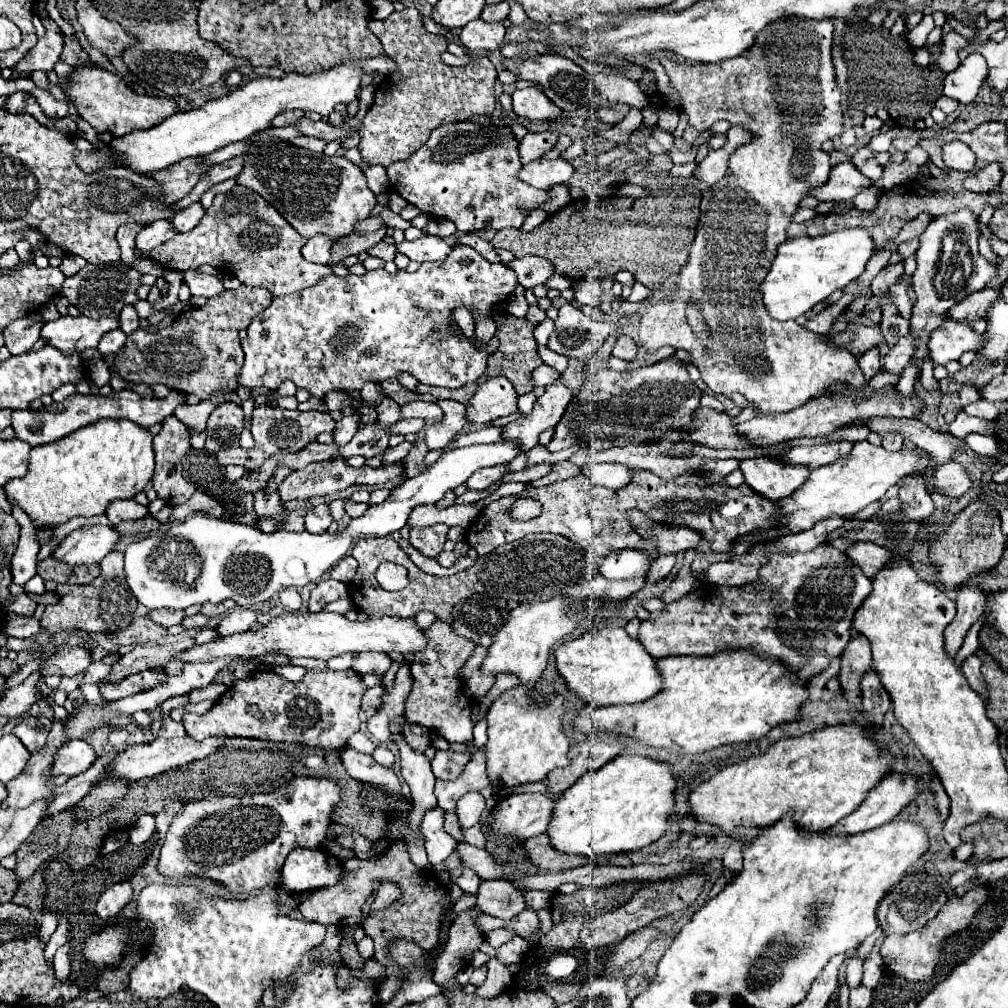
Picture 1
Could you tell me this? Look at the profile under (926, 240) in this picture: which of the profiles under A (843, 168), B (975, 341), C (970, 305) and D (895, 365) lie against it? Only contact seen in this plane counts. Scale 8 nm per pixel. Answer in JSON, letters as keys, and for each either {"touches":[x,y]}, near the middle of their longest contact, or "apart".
{"A":"apart","B":{"touches":[930,337]},"C":{"touches":[963,298]},"D":{"touches":[913,346]}}

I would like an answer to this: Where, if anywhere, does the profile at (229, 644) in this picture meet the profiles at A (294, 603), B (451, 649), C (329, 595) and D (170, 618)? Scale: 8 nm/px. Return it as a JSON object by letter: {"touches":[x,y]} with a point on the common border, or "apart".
{"A":{"touches":[295,610]},"B":{"touches":[425,643]},"C":{"touches":[312,611]},"D":"apart"}

